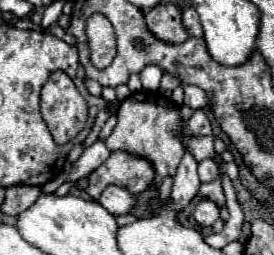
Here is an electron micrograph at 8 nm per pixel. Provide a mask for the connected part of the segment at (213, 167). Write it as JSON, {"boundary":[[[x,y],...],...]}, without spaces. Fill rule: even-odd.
{"boundary":[[[204,159],[200,165],[198,165],[198,177],[202,183],[210,183],[214,179],[218,179],[220,175],[220,169],[218,165],[212,161],[212,159]]]}

